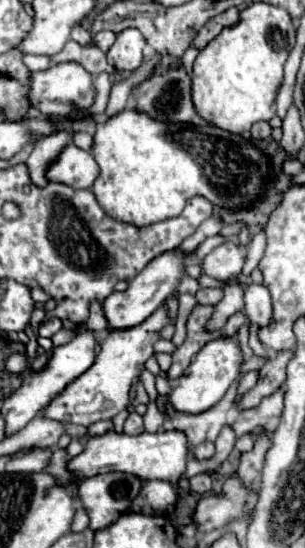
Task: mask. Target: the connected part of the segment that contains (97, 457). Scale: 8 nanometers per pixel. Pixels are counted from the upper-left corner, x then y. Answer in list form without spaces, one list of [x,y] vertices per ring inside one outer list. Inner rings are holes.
[[[108,431],[100,437],[90,437],[86,449],[72,459],[72,467],[76,467],[76,475],[80,475],[80,479],[108,471],[124,471],[144,481],[152,481],[152,479],[170,481],[178,493],[180,487],[176,483],[186,471],[188,455],[190,455],[188,437],[182,431],[158,431],[158,433],[142,433],[142,435],[124,435],[124,433],[118,435],[114,431]]]

